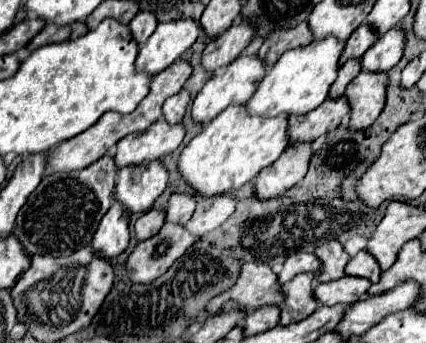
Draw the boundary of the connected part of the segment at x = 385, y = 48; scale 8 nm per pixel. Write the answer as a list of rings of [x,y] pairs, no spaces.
[[[396,24],[390,32],[380,36],[376,44],[372,44],[366,54],[362,56],[362,70],[364,72],[388,72],[394,68],[404,52],[406,32]]]

